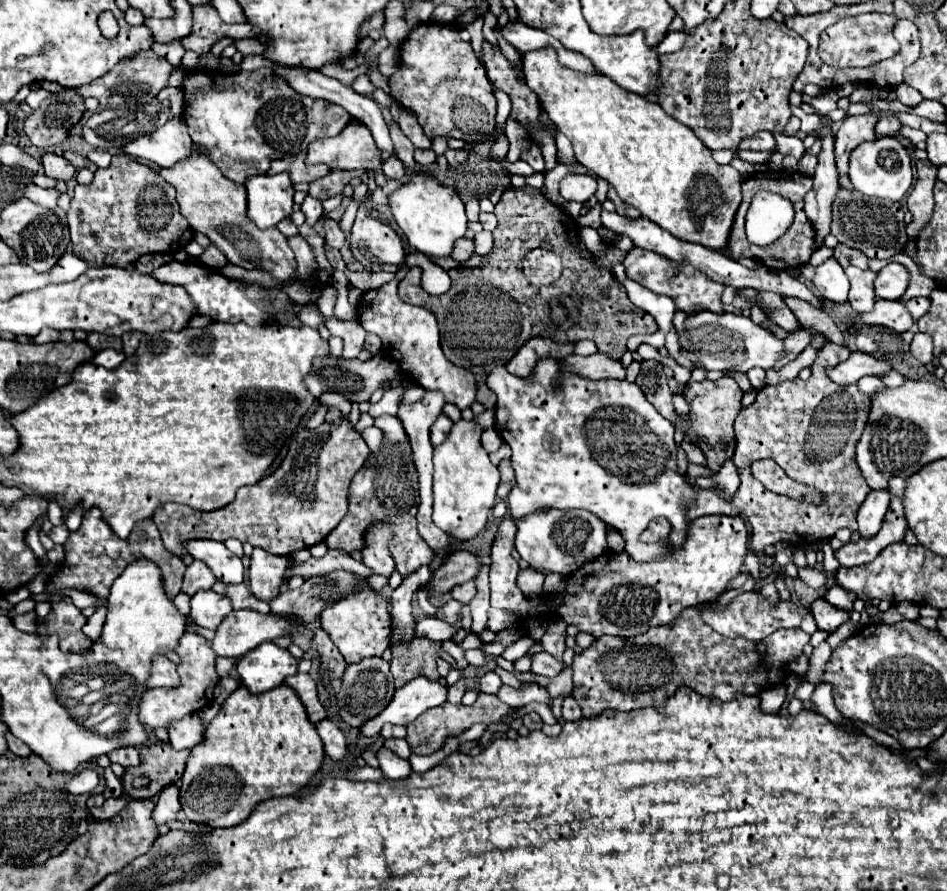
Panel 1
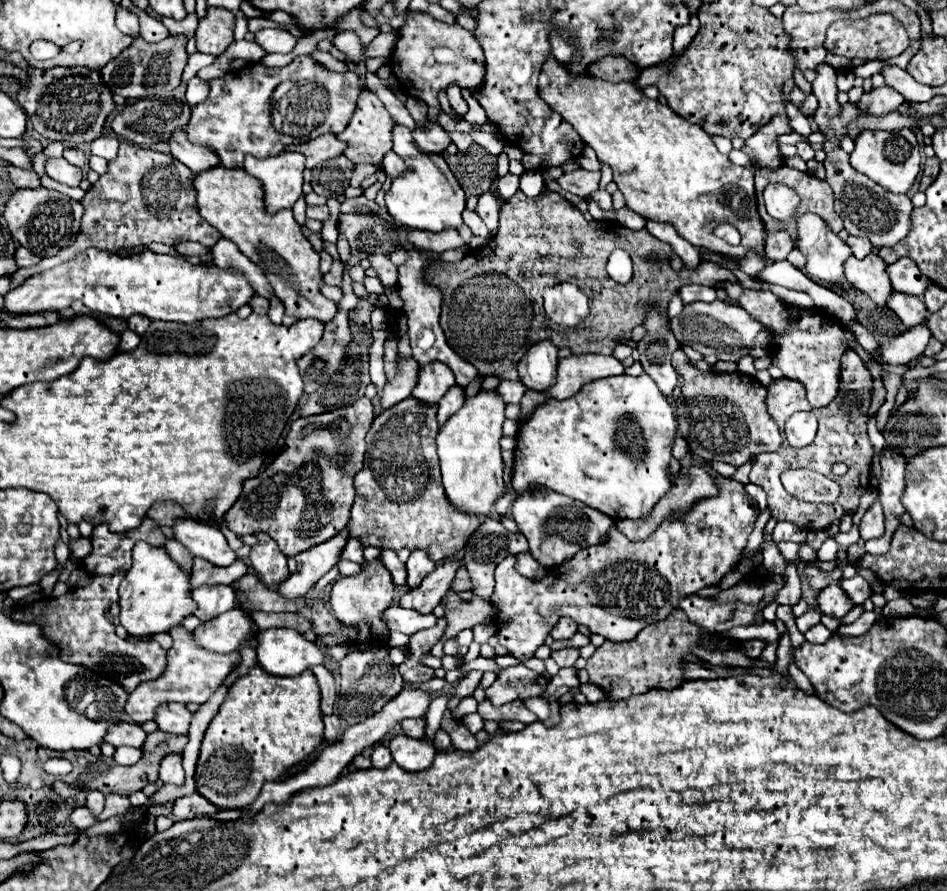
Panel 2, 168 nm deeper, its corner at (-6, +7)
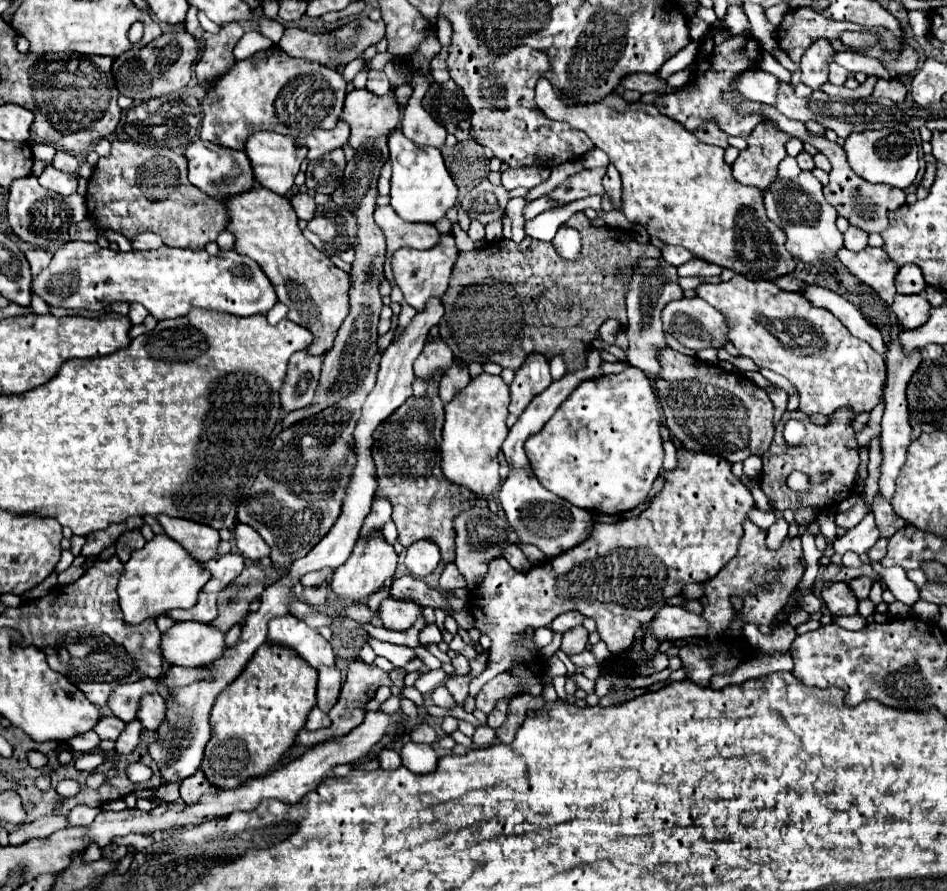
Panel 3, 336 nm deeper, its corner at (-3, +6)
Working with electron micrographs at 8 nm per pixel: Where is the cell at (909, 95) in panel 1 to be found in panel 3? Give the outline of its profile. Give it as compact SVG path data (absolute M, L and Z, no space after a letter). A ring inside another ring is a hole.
M842 51L842 53L836 53L834 61L838 65L842 65L846 71L850 73L866 73L866 75L874 75L878 79L898 79L898 77L892 77L888 73L888 69L878 61L878 59L872 59L868 55L862 55L862 53L852 53L852 51Z

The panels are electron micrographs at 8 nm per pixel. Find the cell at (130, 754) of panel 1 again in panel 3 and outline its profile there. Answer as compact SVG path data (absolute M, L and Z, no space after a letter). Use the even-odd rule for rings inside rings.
M110 715L110 717L102 717L94 731L98 733L98 737L102 741L116 741L120 737L120 733L124 731L124 727L126 727L124 721L120 721L118 717Z

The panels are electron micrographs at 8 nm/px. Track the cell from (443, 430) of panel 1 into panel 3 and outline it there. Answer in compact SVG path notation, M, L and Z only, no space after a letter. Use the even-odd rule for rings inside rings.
M452 365L448 369L448 373L442 375L440 379L440 399L442 399L442 391L444 391L444 403L452 401L462 389L464 385L470 383L470 375L468 375L468 369L456 369L456 365Z

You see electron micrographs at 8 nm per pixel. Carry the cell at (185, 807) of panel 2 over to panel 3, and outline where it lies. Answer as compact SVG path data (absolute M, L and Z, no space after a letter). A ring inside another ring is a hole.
M196 771L192 777L184 779L180 783L180 797L186 805L194 805L200 801L202 795L208 793L218 793L218 789L214 785L208 785L208 781L204 781L204 773Z

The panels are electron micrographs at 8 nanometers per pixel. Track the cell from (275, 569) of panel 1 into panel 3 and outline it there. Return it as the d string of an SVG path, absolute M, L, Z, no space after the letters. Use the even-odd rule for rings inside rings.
M236 523L234 537L236 537L236 545L244 557L248 557L252 561L260 561L262 557L270 557L270 547L266 545L266 541L262 541L262 537L252 527Z

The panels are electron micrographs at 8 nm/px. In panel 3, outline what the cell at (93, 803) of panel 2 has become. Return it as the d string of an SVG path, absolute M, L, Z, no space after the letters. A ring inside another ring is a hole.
M78 805L70 811L70 821L72 825L90 825L94 821L94 817L100 813L100 809L92 809L92 807L86 807L86 805Z

